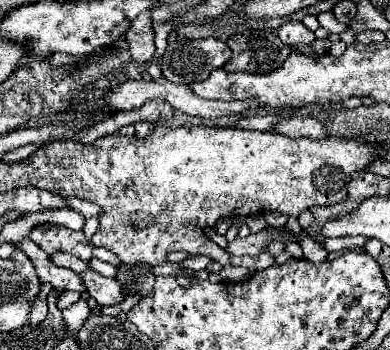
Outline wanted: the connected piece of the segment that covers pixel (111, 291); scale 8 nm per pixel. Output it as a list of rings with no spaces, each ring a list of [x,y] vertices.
[[[93,269],[81,273],[81,277],[83,277],[83,283],[85,283],[89,295],[103,307],[105,305],[119,305],[119,303],[123,303],[123,299],[129,293],[117,279],[103,277],[103,275],[95,273]]]

